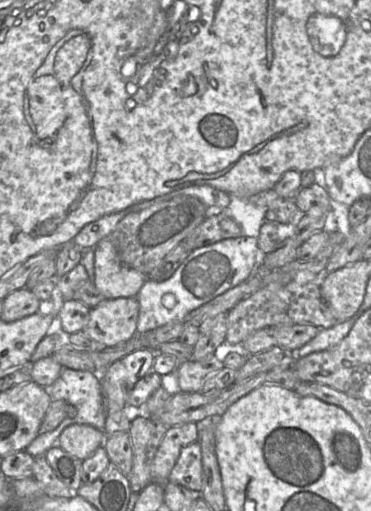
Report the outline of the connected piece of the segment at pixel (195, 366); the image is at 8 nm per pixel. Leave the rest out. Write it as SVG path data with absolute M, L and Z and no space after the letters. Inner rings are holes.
M215 355L199 361L180 361L176 369L179 390L182 392L199 392L204 381L224 367Z

